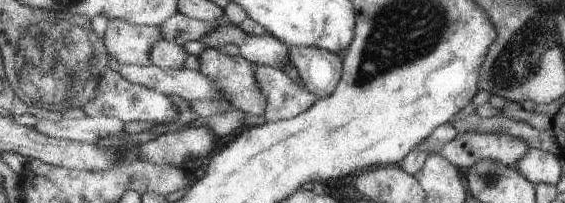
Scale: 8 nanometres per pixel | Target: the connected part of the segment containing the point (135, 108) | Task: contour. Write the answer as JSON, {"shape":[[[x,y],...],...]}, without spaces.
{"shape":[[[109,67],[105,68],[104,75],[101,76],[97,95],[89,103],[86,103],[82,110],[91,117],[116,117],[124,122],[145,120],[153,124],[168,120],[178,113],[178,109],[172,104],[170,97],[157,90],[131,83],[122,76],[120,71],[116,72]]]}

